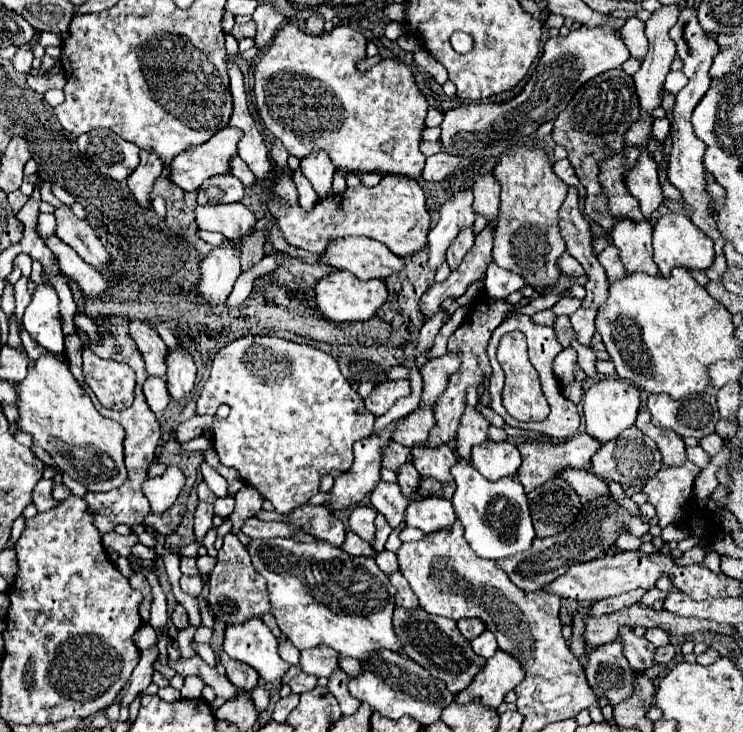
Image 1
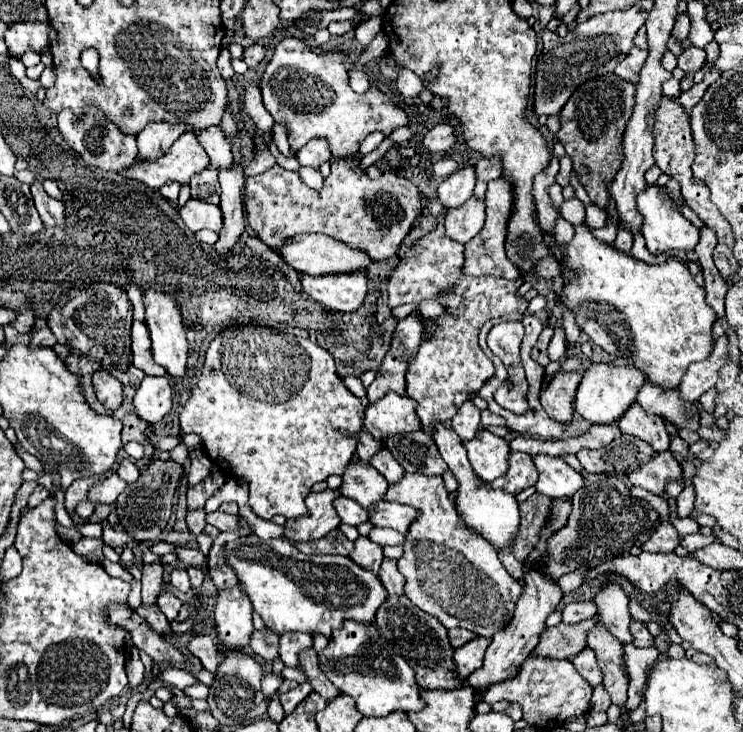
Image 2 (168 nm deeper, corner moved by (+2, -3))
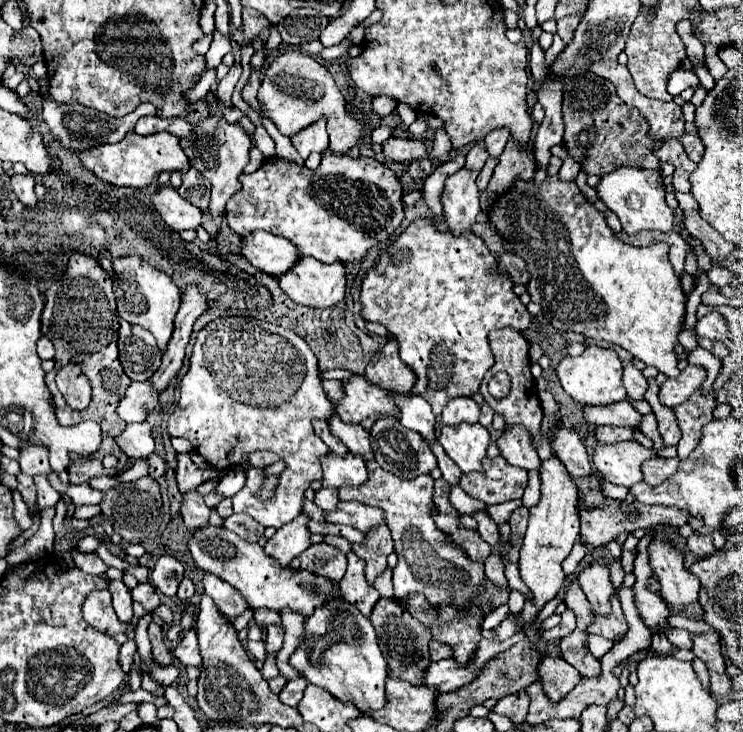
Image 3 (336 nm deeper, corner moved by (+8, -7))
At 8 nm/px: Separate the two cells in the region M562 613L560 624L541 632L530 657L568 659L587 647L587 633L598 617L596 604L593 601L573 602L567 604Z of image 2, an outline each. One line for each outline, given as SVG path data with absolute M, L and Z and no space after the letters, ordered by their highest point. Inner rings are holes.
M578 601L567 604L562 613L562 622L565 624L577 624L583 620L598 617L597 607L593 601Z
M596 619L583 620L577 624L562 621L554 627L546 627L539 635L539 643L532 649L530 657L542 659L568 659L587 647L587 633Z

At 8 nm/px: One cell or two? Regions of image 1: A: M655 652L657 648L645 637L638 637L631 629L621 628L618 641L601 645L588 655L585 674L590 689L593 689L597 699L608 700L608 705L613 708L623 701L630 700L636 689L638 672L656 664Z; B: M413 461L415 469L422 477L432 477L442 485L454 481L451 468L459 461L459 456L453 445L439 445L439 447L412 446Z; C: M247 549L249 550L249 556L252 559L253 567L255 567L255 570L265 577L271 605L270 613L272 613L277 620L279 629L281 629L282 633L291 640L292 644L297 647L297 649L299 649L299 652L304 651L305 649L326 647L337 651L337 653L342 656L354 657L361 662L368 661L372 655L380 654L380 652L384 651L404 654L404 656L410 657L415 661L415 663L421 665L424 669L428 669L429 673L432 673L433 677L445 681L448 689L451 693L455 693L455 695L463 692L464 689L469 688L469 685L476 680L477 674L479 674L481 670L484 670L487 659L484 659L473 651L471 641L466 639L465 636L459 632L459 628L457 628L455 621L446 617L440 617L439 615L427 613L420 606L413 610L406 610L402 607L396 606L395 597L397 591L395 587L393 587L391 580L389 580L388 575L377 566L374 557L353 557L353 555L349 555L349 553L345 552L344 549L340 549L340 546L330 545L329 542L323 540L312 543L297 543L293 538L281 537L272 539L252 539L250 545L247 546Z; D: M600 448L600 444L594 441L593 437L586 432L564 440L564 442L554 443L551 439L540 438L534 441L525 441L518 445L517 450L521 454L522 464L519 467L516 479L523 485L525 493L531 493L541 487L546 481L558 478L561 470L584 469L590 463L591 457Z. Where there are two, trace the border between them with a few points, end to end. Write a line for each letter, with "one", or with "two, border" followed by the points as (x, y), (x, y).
A: two, border (618, 641), (622, 643), (624, 657), (638, 671)
B: one
C: two, border (396, 606), (392, 613), (392, 627), (400, 638), (404, 653)
D: one

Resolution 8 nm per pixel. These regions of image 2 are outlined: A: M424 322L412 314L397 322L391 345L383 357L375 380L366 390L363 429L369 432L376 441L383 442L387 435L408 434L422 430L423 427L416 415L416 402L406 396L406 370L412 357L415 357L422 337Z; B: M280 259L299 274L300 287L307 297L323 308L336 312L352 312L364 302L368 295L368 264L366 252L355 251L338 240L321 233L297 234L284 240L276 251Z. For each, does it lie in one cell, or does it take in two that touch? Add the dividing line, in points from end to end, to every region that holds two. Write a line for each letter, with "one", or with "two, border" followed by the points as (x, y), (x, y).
A: two, border (405, 395), (388, 391), (379, 399), (365, 402)
B: two, border (365, 272), (363, 270), (356, 270), (328, 272), (320, 275), (302, 275)

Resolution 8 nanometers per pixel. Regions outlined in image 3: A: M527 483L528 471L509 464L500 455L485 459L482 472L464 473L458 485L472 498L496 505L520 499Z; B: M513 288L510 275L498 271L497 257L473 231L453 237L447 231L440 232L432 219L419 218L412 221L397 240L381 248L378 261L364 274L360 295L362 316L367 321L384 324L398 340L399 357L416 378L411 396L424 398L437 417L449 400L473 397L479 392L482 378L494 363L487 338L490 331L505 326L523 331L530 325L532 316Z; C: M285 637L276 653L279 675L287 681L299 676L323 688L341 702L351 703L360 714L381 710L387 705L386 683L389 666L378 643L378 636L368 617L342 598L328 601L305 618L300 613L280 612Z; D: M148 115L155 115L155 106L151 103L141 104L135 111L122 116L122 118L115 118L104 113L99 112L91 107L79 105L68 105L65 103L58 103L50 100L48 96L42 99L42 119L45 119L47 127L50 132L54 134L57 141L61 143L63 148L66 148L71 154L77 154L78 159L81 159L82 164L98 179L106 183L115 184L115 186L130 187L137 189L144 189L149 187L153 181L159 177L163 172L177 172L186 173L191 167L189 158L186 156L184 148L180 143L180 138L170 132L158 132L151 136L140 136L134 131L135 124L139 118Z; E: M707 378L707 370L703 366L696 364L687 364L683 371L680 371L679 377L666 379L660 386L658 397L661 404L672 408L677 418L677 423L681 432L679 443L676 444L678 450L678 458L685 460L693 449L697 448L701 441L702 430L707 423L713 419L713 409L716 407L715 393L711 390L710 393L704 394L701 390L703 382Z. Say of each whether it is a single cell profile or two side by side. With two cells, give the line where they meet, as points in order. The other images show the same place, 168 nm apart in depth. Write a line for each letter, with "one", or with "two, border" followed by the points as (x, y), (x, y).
A: one
B: one
C: two, border (306, 619), (303, 622), (302, 637), (296, 650), (288, 658), (288, 662), (299, 675)
D: two, border (133, 131), (129, 131), (115, 142), (97, 144), (76, 153)
E: two, border (700, 389), (686, 399), (672, 408)

